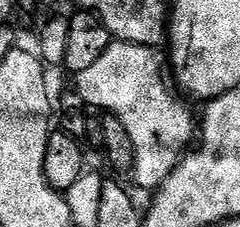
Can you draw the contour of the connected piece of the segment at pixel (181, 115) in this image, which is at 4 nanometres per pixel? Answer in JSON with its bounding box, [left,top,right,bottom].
[74,40,197,191]

